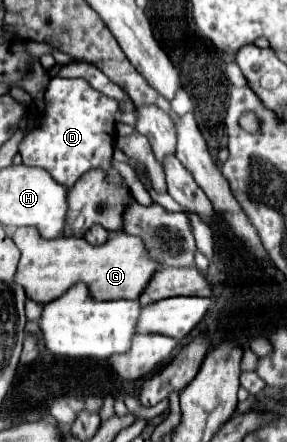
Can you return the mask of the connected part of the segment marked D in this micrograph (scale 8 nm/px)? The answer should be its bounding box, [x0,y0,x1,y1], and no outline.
[18,77,126,187]

